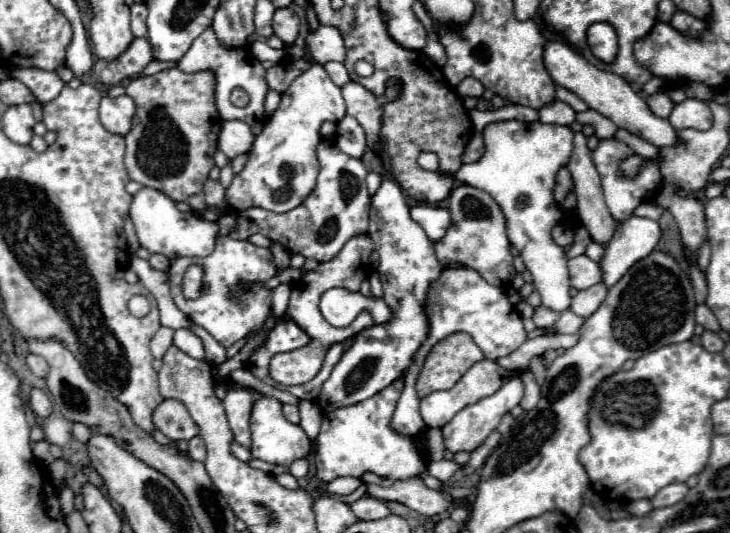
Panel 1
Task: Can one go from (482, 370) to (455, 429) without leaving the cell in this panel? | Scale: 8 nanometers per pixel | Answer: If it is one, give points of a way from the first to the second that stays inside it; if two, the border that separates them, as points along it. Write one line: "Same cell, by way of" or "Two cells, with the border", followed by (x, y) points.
Two cells, with the border (442, 428), (461, 409), (473, 405), (473, 403), (485, 399), (485, 397), (494, 395), (506, 383), (506, 380), (512, 379), (518, 374)

